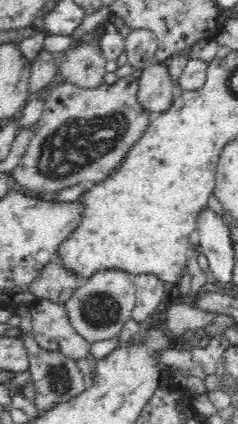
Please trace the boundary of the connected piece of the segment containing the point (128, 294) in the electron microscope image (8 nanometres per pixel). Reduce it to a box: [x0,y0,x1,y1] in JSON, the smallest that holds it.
[63,269,135,344]

